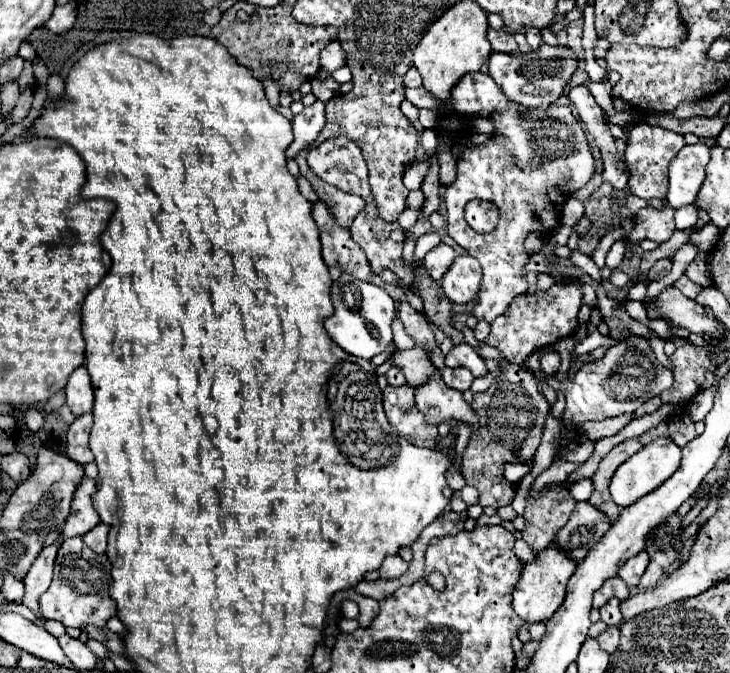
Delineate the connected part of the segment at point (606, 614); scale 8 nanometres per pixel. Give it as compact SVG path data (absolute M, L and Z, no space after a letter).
M611 598L599 612L601 612L601 620L603 620L605 624L615 624L615 626L617 626L617 624L621 624L621 620L623 620L623 618L621 618L621 610L619 610L619 602L617 602L615 598Z

